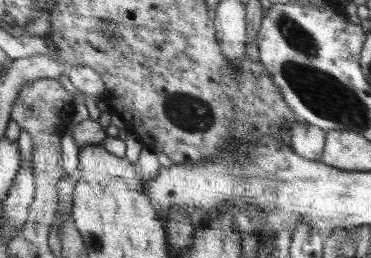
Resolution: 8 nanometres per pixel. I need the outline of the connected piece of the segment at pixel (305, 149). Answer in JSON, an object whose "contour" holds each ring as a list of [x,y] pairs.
{"contour":[[[298,119],[297,122],[291,123],[291,127],[289,127],[291,148],[301,157],[319,161],[324,151],[326,133],[318,126]]]}

